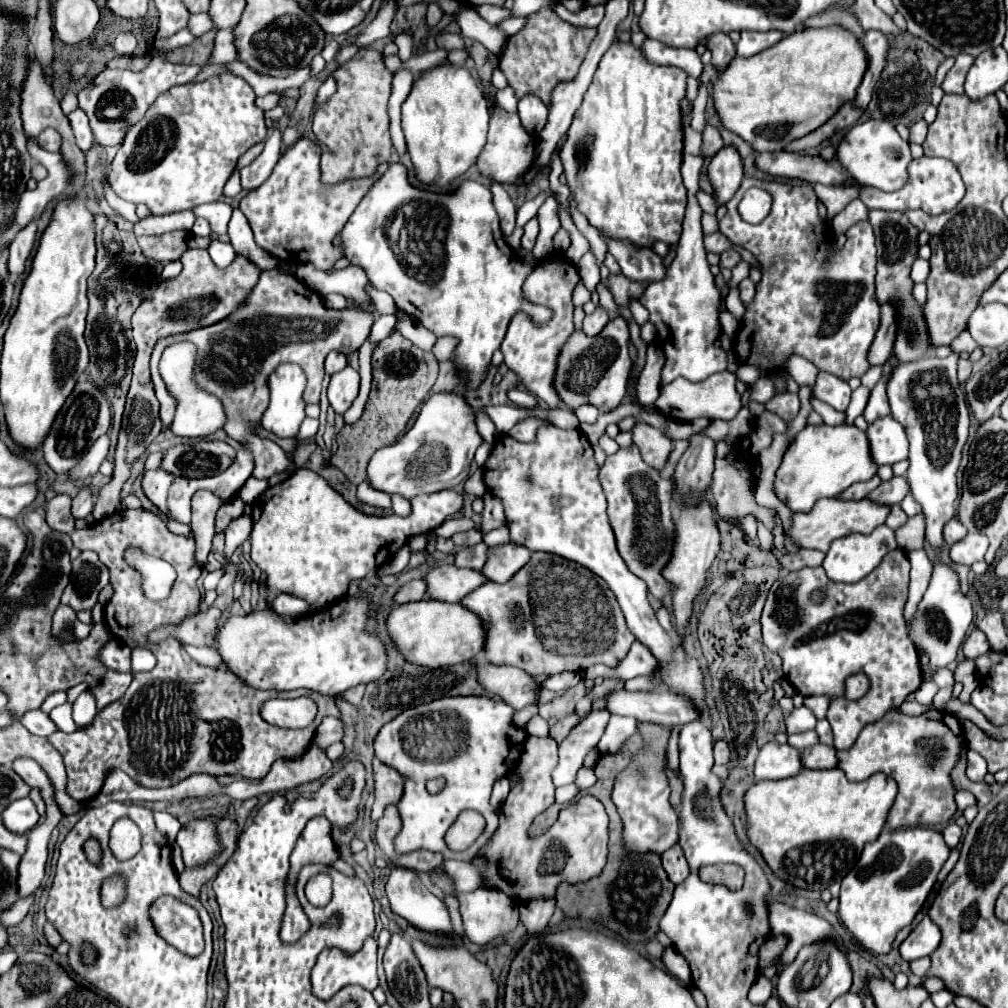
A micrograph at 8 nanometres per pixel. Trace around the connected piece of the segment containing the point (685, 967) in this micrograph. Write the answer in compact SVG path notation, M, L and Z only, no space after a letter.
M673 946L665 948L665 954L663 954L663 964L665 968L675 976L679 978L681 982L685 984L691 984L691 976L689 976L689 964L683 956L679 956L679 952L675 952Z

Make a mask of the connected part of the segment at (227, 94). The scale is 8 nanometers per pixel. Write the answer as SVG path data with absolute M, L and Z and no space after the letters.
M221 74L205 82L173 86L151 104L145 118L129 128L117 156L111 162L109 184L115 194L133 204L147 204L153 214L173 214L193 206L217 202L223 196L223 184L229 180L241 154L267 136L265 114L255 104L253 88L239 76Z

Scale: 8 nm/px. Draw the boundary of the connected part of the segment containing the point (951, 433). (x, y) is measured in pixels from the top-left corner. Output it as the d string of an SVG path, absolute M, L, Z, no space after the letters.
M953 352L951 356L939 360L935 356L925 360L917 360L917 362L909 362L909 364L901 364L899 368L895 368L895 372L891 374L889 382L887 382L887 396L889 396L889 404L891 404L891 416L903 424L907 438L909 438L909 470L907 470L907 482L911 488L911 494L915 496L915 500L923 506L925 518L927 518L927 540L933 546L943 546L943 524L945 520L953 518L953 502L957 500L957 468L959 468L959 460L961 460L961 448L967 442L967 434L969 434L969 410L965 404L965 394L959 388L957 382L957 360L959 356Z

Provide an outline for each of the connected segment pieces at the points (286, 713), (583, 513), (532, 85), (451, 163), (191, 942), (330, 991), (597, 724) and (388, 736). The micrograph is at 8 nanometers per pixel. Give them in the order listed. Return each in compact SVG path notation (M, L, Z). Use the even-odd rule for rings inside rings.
M301 696L295 700L267 700L261 708L261 716L279 728L305 728L313 722L317 714L317 706L313 700Z
M545 426L537 432L537 438L529 444L521 444L511 436L501 436L493 446L491 456L485 462L483 482L497 498L503 500L507 526L511 530L511 540L515 544L523 544L531 552L541 550L541 552L565 556L567 560L579 562L581 566L589 568L593 574L601 576L609 584L611 592L615 594L615 598L617 598L617 602L619 602L619 606L625 614L629 630L659 660L659 674L661 674L663 682L669 688L673 688L681 694L687 694L689 700L693 700L697 704L701 714L707 716L709 712L707 712L707 706L703 702L705 688L703 688L703 674L701 674L699 662L695 658L689 658L685 654L685 650L681 648L681 644L659 626L659 622L655 618L655 612L653 612L653 608L647 600L645 582L641 578L637 578L635 574L631 574L629 568L625 566L623 558L619 556L619 552L615 548L615 536L613 536L613 530L609 526L607 512L605 512L607 510L607 500L605 500L605 494L601 490L597 474L599 474L599 466L593 458L593 448L591 448L589 440L583 436L583 432L579 432L579 430L561 430L557 426Z
M543 8L537 14L529 16L527 26L519 34L509 38L499 58L499 66L519 98L525 94L535 94L547 104L551 90L559 82L573 80L577 76L587 48L595 38L595 32L595 28L575 28L569 22L561 20L555 10Z
M441 64L419 74L403 102L403 132L417 178L443 186L461 176L477 162L487 142L487 124L489 108L483 90L465 68Z
M161 896L151 904L149 916L153 920L153 928L167 944L189 956L201 954L203 928L193 908L171 896Z
M369 936L369 940L365 940L361 950L357 950L355 954L345 954L345 952L329 954L329 948L325 948L321 952L321 956L317 958L317 964L313 966L313 972L311 972L311 986L313 986L313 994L317 998L327 1000L347 984L359 984L367 990L375 990L379 986L379 980L377 980L377 942L373 940L373 936Z
M597 708L569 732L569 736L559 746L559 766L557 770L551 772L553 782L555 780L563 780L563 782L575 780L575 774L581 768L583 758L601 740L605 726L609 722L609 716L611 714L607 708Z
M455 696L455 698L439 698L435 702L429 704L421 704L415 706L411 710L401 712L401 716L393 718L389 724L385 724L381 728L381 732L375 736L375 756L395 768L399 774L403 774L403 796L397 804L401 820L403 820L403 828L399 832L399 836L395 838L395 850L401 854L407 854L411 850L433 850L433 852L441 852L443 858L453 858L453 860L471 860L489 840L489 836L495 832L497 828L497 812L493 810L493 806L489 806L489 796L491 796L491 788L495 784L495 780L507 776L519 762L521 758L521 748L525 746L527 740L527 732L519 726L513 724L513 708L509 708L509 704L505 704L503 700L495 700L495 698L487 698L487 696ZM433 776L443 776L447 780L445 788L437 794L429 794L425 790L425 782L431 780ZM463 810L477 810L479 814L483 814L487 826L481 832L481 836L463 852L453 852L449 854L449 848L445 844L445 832L449 830L449 826L455 822L455 818L463 812Z

